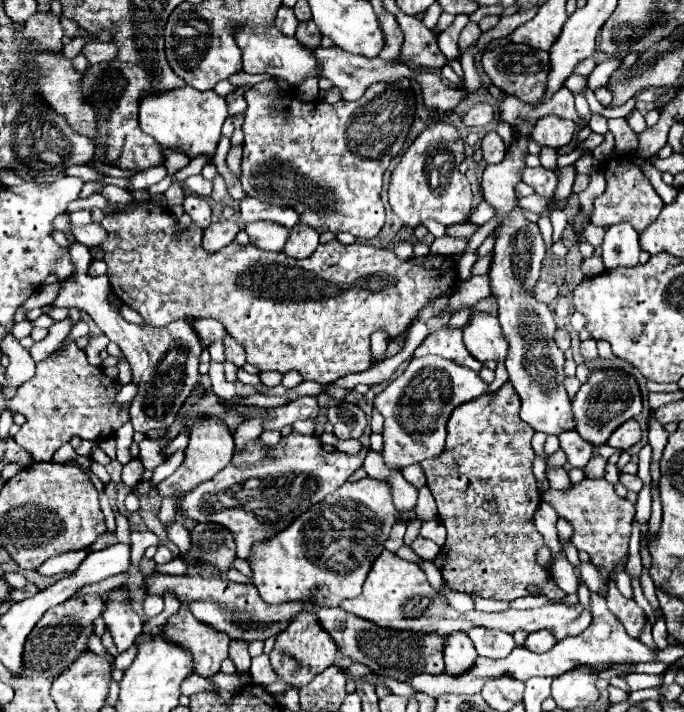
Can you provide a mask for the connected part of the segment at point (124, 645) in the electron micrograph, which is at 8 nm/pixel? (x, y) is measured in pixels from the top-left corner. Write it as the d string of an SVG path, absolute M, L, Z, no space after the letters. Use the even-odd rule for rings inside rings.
M114 588L108 596L110 602L108 608L102 612L102 618L112 632L116 648L120 652L126 652L134 644L136 636L142 632L142 620L126 602L126 590Z

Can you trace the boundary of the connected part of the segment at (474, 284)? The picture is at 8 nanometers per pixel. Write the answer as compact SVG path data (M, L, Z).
M472 276L468 282L460 282L456 292L452 294L452 298L448 300L448 306L442 310L442 312L458 312L460 308L468 306L468 308L474 308L476 302L488 298L492 294L492 288L490 288L490 276Z

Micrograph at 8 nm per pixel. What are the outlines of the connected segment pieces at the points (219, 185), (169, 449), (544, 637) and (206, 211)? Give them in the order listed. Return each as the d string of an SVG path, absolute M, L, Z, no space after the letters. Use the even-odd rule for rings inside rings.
M217 174L212 182L214 189L211 194L212 199L223 205L227 205L234 208L235 210L238 210L238 202L234 201L229 196L223 177Z
M182 431L172 442L162 450L163 454L172 455L176 450L185 449L188 446L189 433Z
M540 630L540 632L530 632L522 646L536 652L536 654L542 654L542 652L550 650L554 644L556 644L556 640L552 638L552 634L548 630Z
M188 194L186 200L184 200L184 210L190 214L190 218L206 228L210 224L210 216L212 216L212 210L210 210L210 204L208 200L204 200L202 196L196 196L196 194Z

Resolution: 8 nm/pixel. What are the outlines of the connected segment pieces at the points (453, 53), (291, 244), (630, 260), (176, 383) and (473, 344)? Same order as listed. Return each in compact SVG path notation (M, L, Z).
M460 14L456 16L454 24L450 28L446 28L440 36L438 36L438 46L442 50L442 54L448 58L448 60L460 60L460 48L458 48L458 34L460 30L466 26L468 22L468 16Z
M300 222L290 230L290 238L284 246L284 252L292 258L308 258L310 254L314 254L318 244L318 232L312 226Z
M620 222L606 230L602 242L602 260L606 270L618 266L636 266L638 254L640 254L638 232L630 222Z
M72 244L70 246L72 262L76 266L76 274L72 280L62 282L62 290L58 298L52 302L52 306L64 306L64 308L78 308L84 310L98 328L116 342L130 368L132 368L132 382L138 384L138 396L130 404L130 422L134 430L148 432L158 428L168 428L180 410L180 406L186 402L194 386L198 384L198 356L202 352L200 342L196 342L196 334L192 334L192 320L176 320L168 326L154 328L154 326L138 326L132 322L126 322L112 306L108 306L106 294L110 294L111 286L106 276L88 276L88 266L92 262L92 254L84 244Z
M472 312L468 324L462 328L464 332L464 344L468 352L480 360L494 360L504 362L508 354L508 342L502 334L502 328L498 324L496 316L484 314L484 312Z

